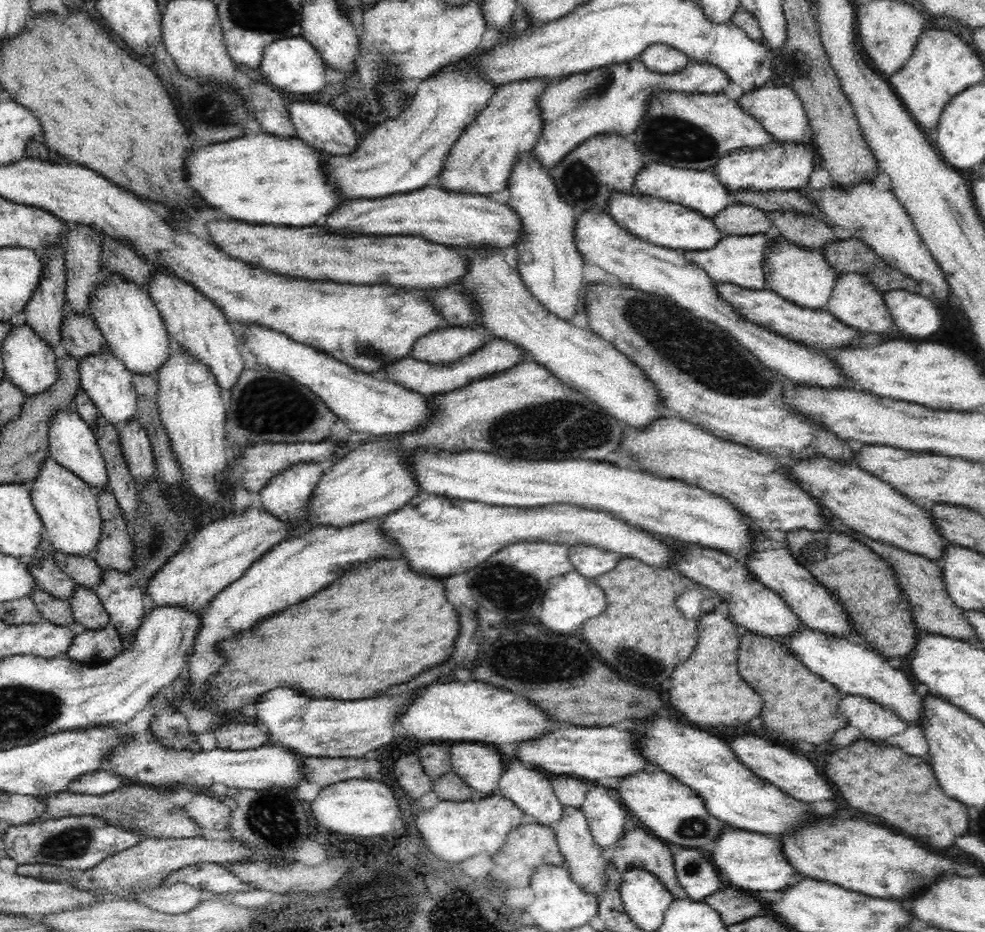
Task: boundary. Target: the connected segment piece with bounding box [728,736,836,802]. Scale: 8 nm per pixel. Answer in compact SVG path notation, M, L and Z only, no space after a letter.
M736 736L732 742L728 743L734 750L735 757L748 767L748 770L774 786L780 786L780 790L791 795L792 798L802 800L802 802L818 802L818 800L832 800L836 796L830 784L816 772L814 764L808 758L790 752L788 746L786 748L774 746L758 736Z

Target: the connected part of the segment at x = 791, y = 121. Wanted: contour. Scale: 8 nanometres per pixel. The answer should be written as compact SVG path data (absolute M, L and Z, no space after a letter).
M765 84L764 87L756 87L748 91L737 101L740 109L744 110L749 116L756 118L757 122L772 135L772 138L780 142L807 142L809 141L809 119L807 118L803 103L791 90L791 87L776 87L772 84Z

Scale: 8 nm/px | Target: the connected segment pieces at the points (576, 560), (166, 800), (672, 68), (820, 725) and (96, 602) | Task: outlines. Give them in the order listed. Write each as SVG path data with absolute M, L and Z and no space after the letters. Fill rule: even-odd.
M584 544L570 545L569 553L575 570L580 572L584 578L594 580L613 570L622 558L621 554Z
M124 784L108 792L108 794L80 794L70 790L54 792L46 795L43 800L46 803L46 812L42 819L64 818L65 815L94 814L101 816L106 822L122 827L130 827L142 833L139 838L142 843L146 838L158 836L174 836L184 838L185 836L203 835L204 830L184 810L184 807L174 805L169 796L160 794L160 788L146 788L146 786L124 786Z
M665 44L650 45L638 56L648 70L656 71L660 74L674 74L681 71L689 64L687 54L682 50Z
M743 632L737 656L740 678L746 680L750 686L756 686L758 694L766 696L760 718L764 722L764 728L772 730L782 744L828 742L832 740L836 730L849 725L839 710L842 694L832 683L808 670L790 648L781 638Z
M76 584L70 604L74 620L86 630L98 630L111 623L110 615L104 611L104 604L100 603L99 596L92 588Z

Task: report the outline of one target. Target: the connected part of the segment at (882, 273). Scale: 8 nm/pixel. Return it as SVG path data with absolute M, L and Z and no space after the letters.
M859 238L828 243L822 253L838 275L844 271L860 271L868 275L871 282L884 293L897 288L920 292L919 282L903 271L896 270Z

